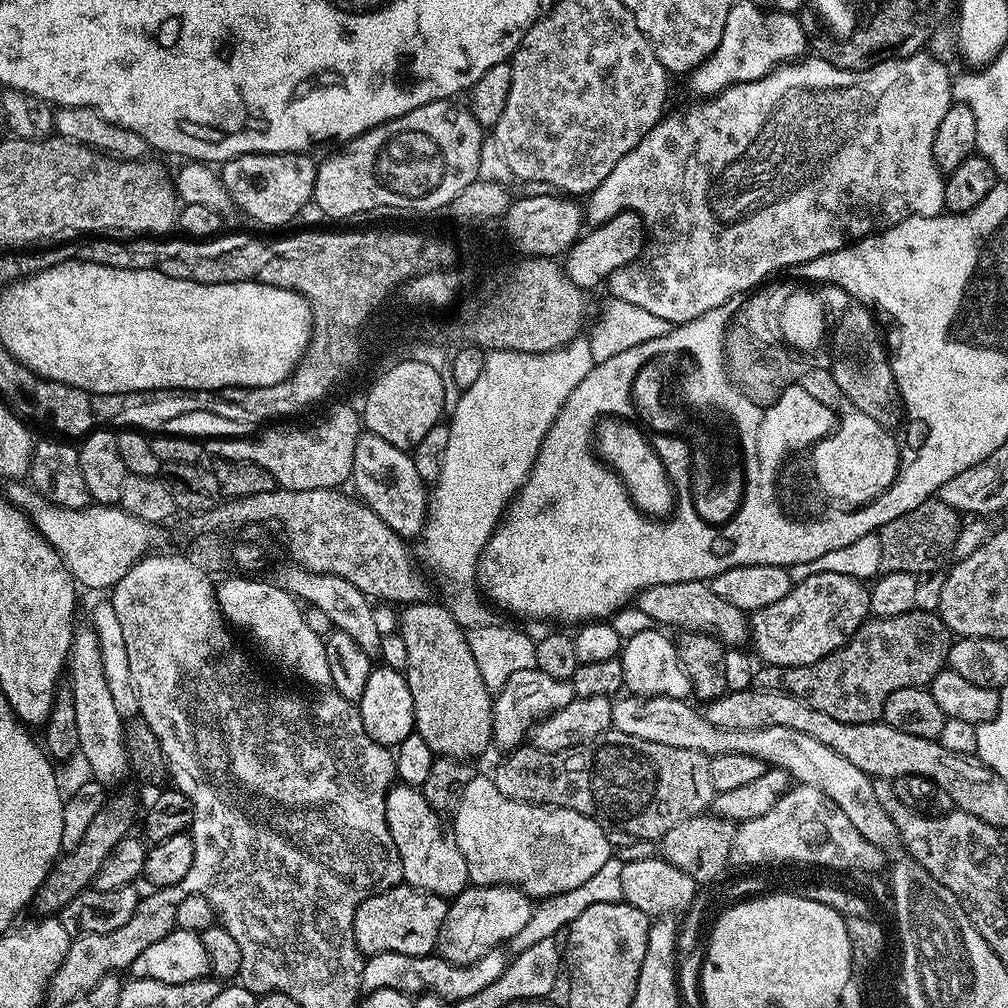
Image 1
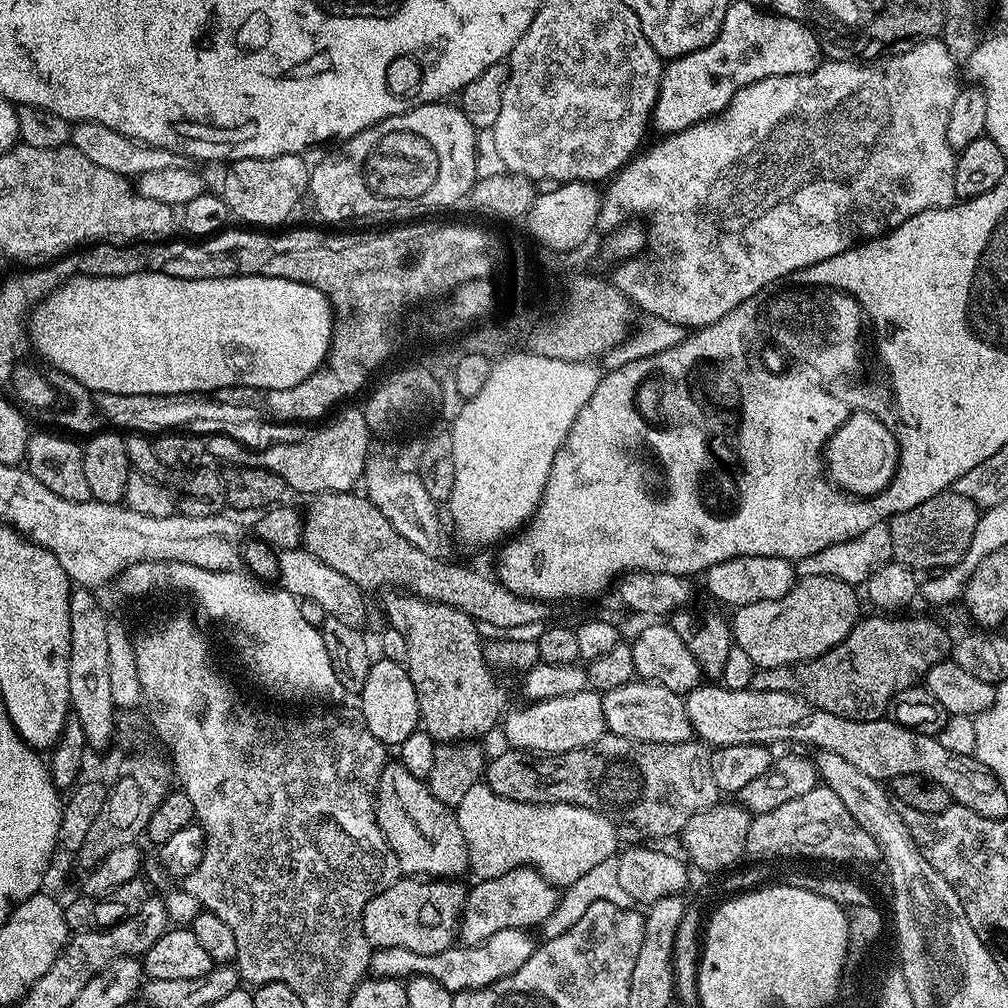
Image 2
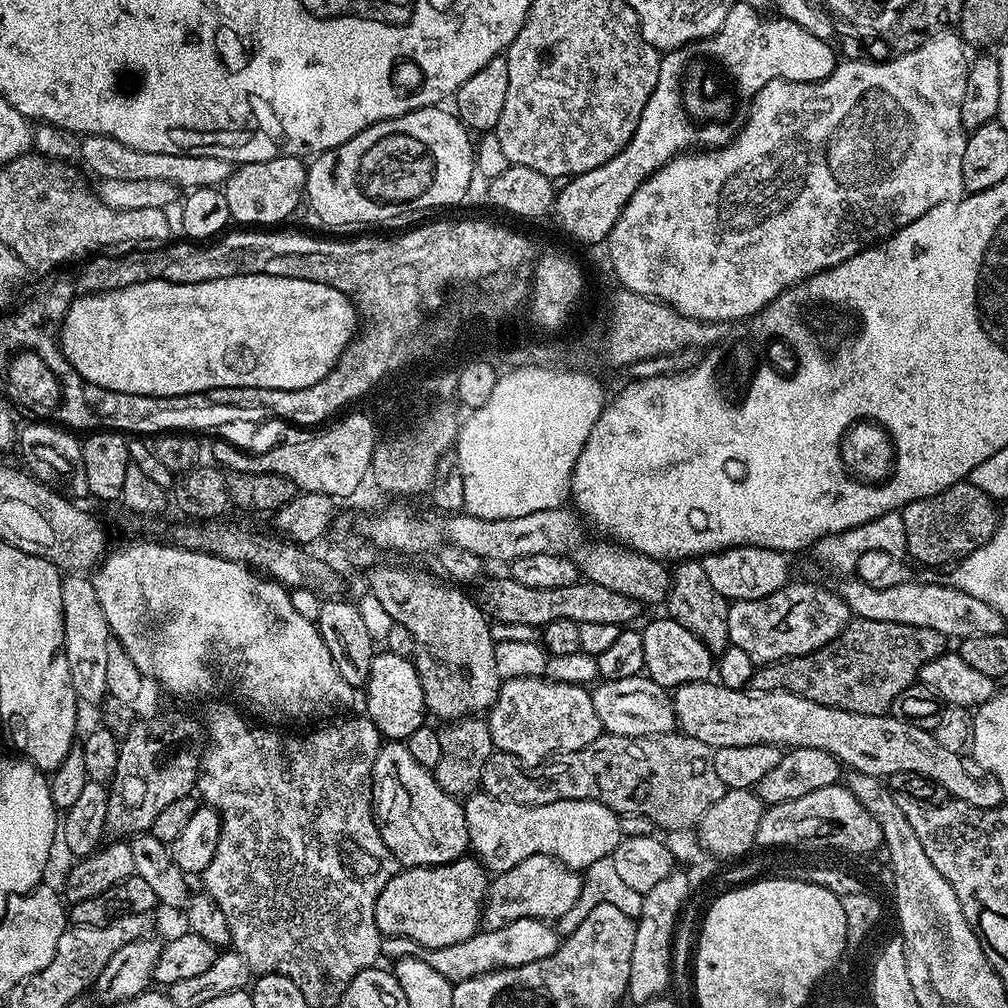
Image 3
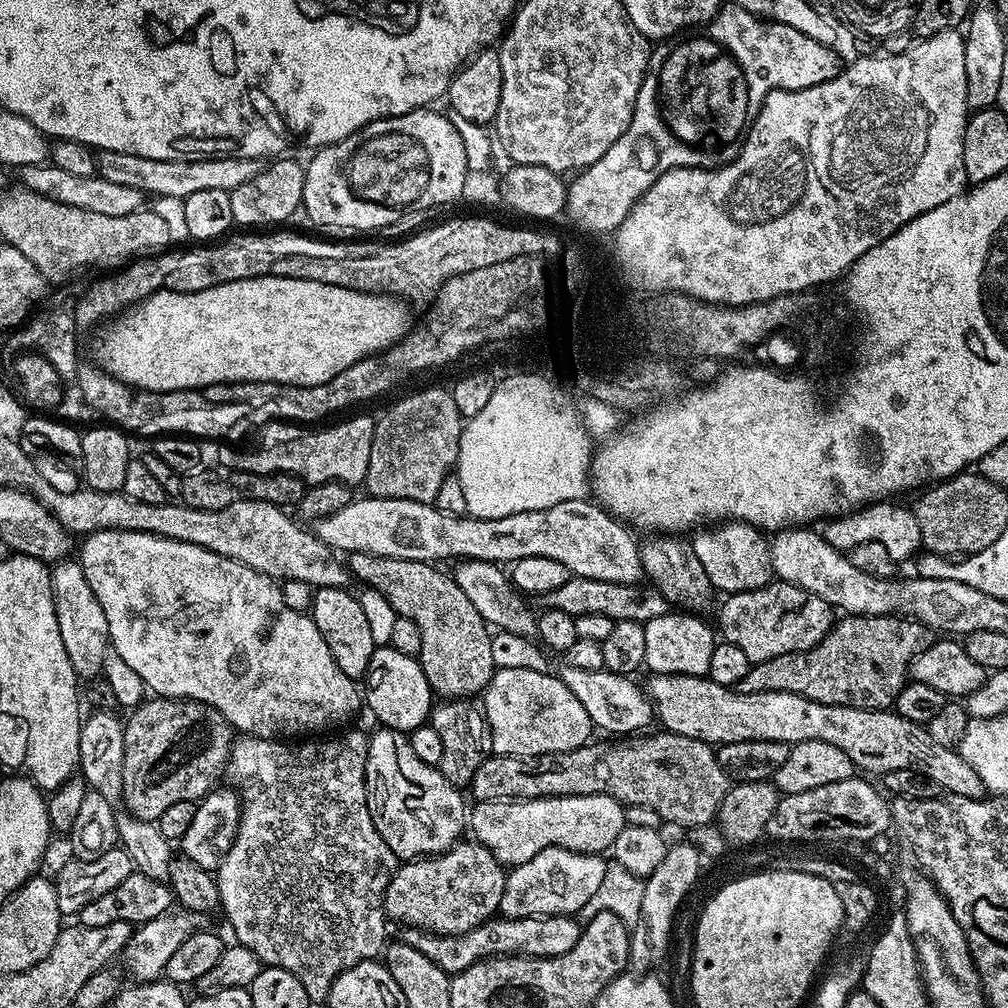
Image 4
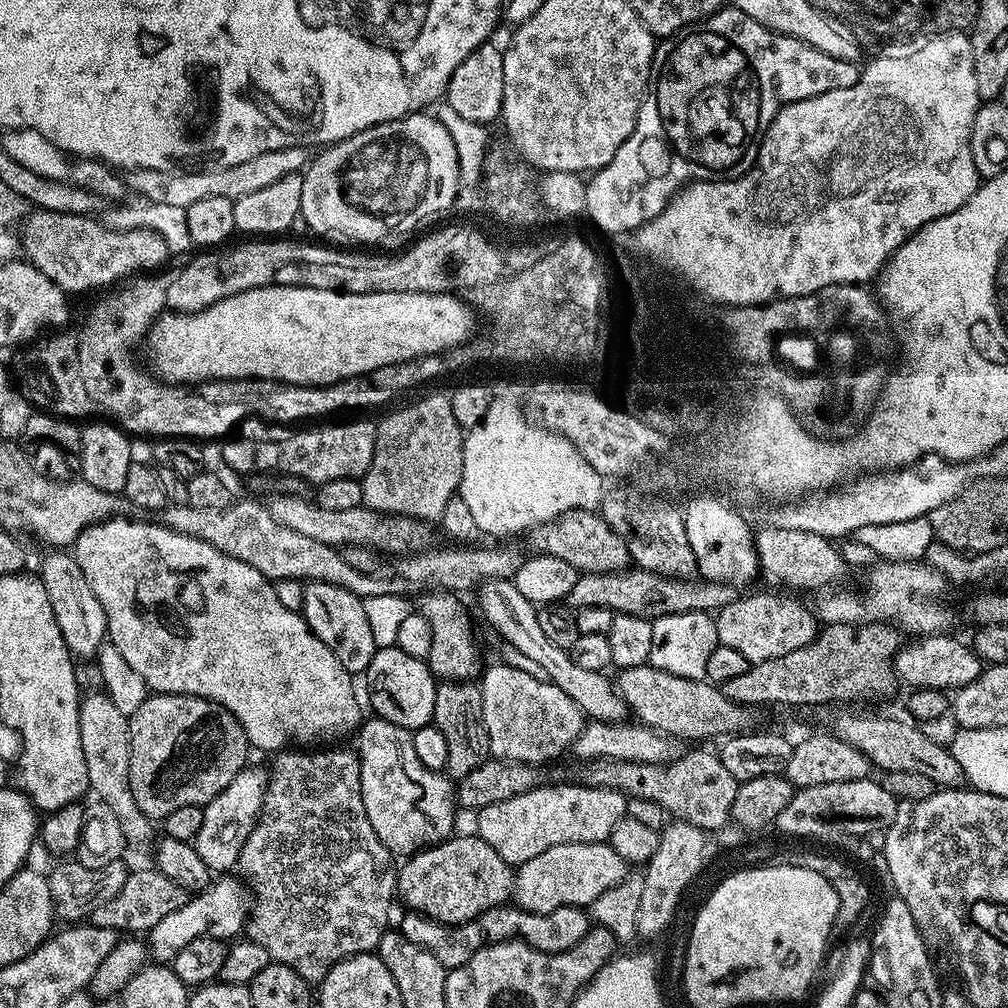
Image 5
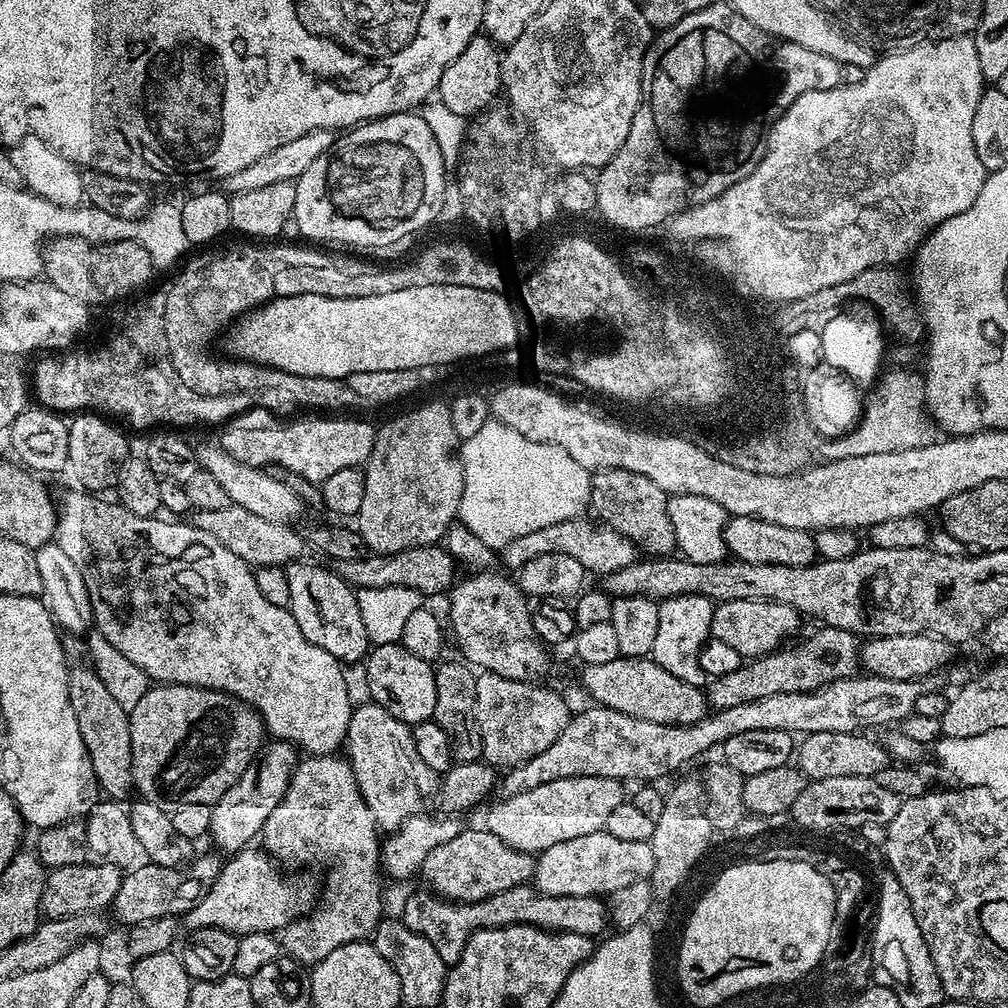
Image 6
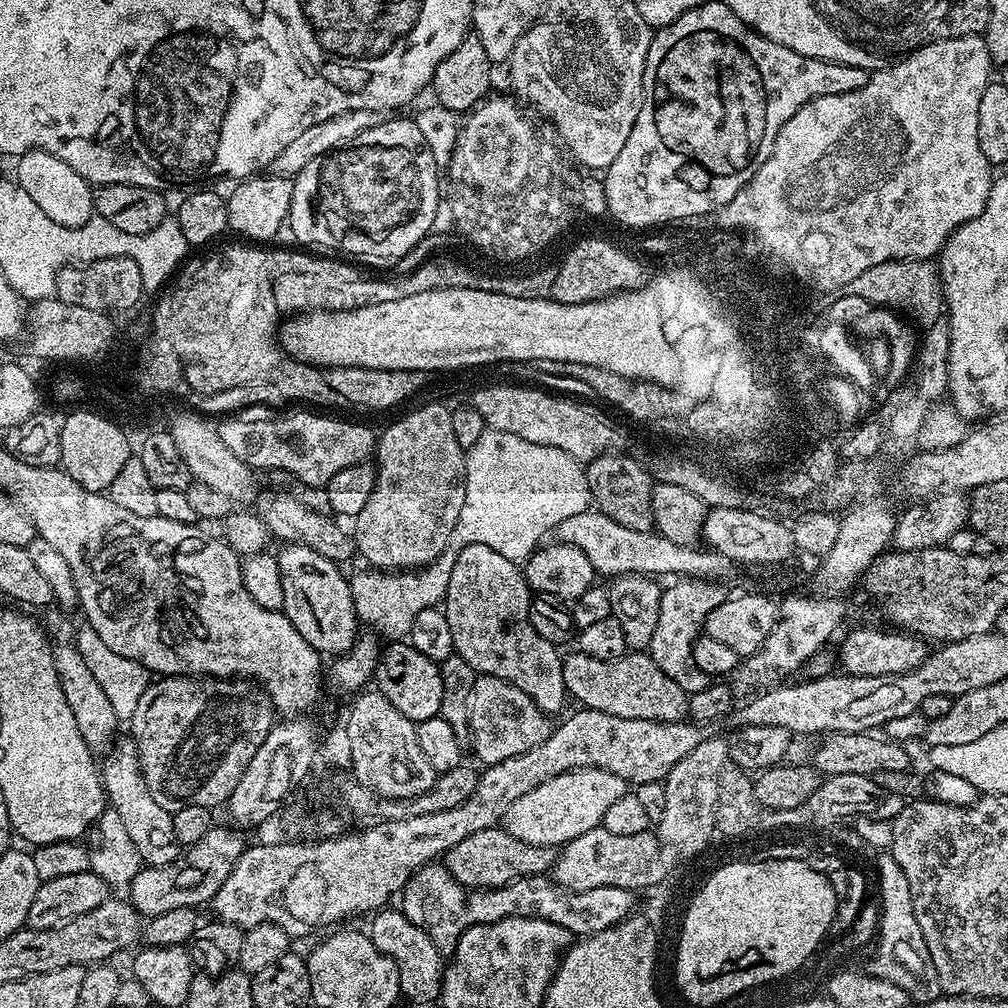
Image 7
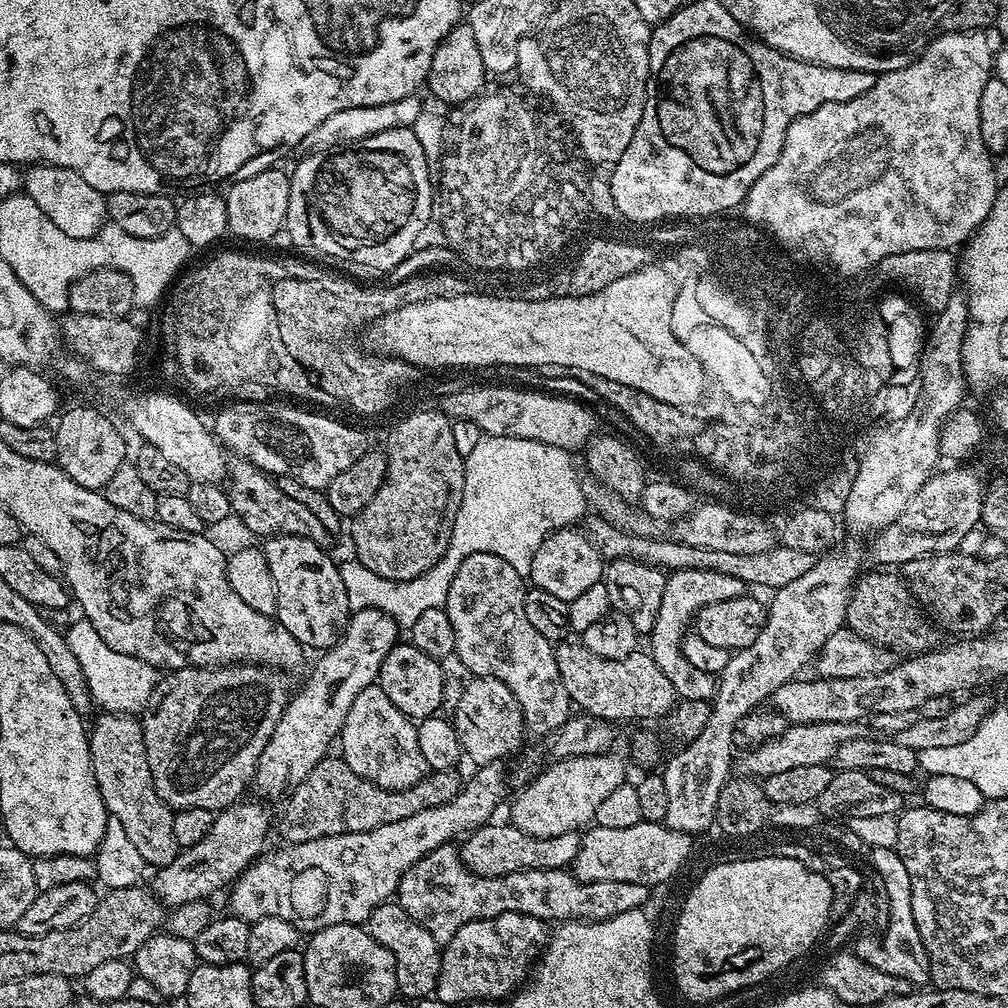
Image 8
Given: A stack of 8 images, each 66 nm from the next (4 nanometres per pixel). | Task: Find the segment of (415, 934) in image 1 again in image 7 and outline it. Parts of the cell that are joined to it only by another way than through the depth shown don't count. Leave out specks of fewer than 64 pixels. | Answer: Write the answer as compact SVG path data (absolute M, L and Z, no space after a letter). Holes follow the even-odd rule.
M497 826L478 830L478 834L470 834L470 838L462 838L462 842L446 854L446 867L454 879L466 888L501 888L523 876L551 873L556 864L556 853L556 848L522 842L503 826Z

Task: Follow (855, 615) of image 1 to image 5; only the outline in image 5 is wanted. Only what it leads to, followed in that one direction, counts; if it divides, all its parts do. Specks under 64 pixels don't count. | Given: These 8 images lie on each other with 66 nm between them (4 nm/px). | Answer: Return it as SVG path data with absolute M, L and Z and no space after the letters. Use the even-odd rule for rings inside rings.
M756 592L753 596L737 595L734 602L719 609L714 616L721 644L738 650L749 665L782 658L798 646L806 646L816 637L818 621L815 611L796 596L783 596L780 592Z

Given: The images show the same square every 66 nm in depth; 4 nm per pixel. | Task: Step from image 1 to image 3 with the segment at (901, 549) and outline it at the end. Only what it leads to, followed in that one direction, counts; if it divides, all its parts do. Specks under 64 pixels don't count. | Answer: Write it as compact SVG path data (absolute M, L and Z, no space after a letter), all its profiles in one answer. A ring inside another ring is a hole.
M971 482L941 487L930 498L910 502L900 512L906 534L907 555L920 564L951 565L959 561L994 534L998 523L996 504L993 497L978 490L978 486Z

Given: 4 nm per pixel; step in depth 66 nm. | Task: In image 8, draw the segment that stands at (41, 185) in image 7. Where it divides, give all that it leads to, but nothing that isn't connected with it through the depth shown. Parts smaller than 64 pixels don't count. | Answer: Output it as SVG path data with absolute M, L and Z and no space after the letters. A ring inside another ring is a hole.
M33 164L23 173L22 188L26 195L62 230L62 234L70 234L70 238L88 240L105 227L108 201L105 193L94 190L86 178L82 178L74 170L59 168L53 164Z

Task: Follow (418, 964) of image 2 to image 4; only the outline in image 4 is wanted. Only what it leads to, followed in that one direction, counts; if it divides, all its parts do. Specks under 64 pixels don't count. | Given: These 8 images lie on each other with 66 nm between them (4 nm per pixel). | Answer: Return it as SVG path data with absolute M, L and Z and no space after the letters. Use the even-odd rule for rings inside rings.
M497 915L495 918L474 926L474 930L466 930L457 936L439 936L437 932L423 932L421 928L407 926L399 929L399 943L406 946L414 946L421 954L426 954L438 970L449 974L455 974L474 966L474 962L487 960L490 956L557 956L566 954L566 950L574 950L574 942L578 942L582 924L575 915L570 916L531 916L530 918L510 918L509 916Z

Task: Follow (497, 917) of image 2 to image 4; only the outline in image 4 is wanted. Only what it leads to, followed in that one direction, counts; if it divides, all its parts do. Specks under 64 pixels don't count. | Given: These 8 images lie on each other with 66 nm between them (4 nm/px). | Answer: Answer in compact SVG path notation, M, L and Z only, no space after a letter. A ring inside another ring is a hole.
M565 848L538 850L534 858L507 869L499 915L530 918L578 914L602 884L606 867L604 859L600 854L575 852Z

